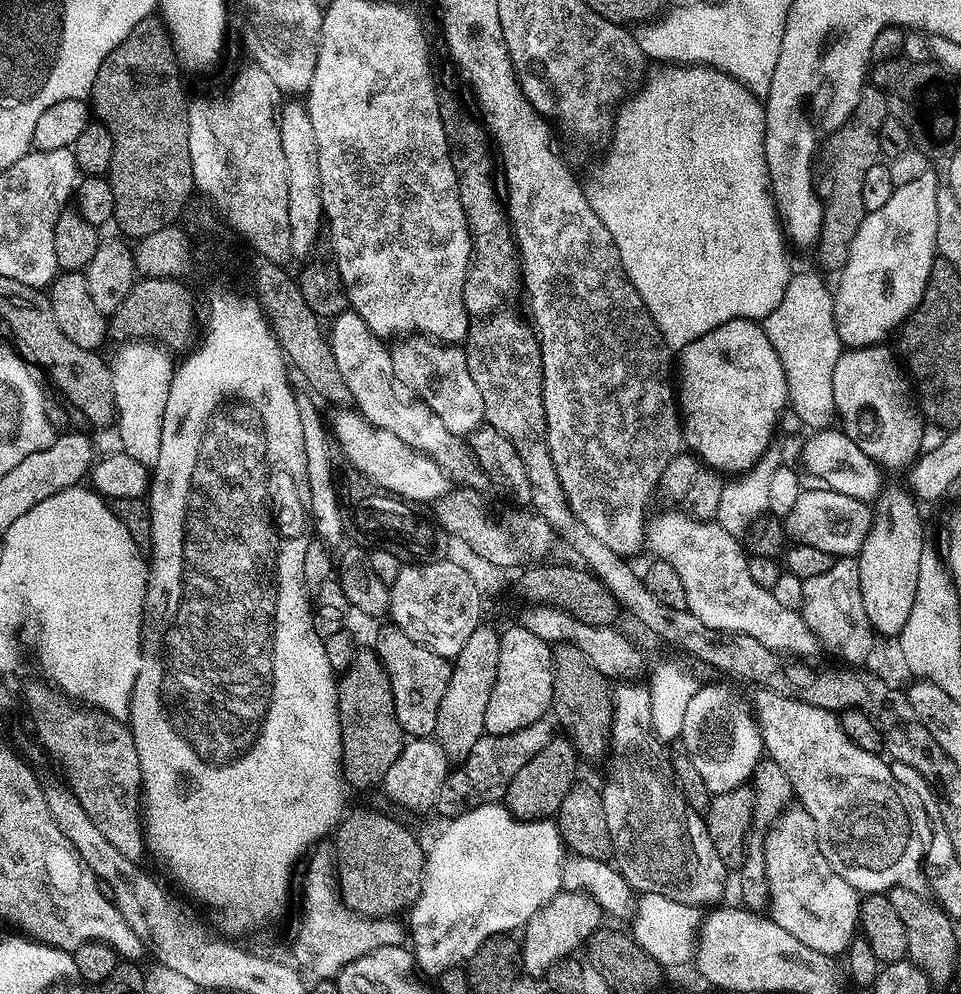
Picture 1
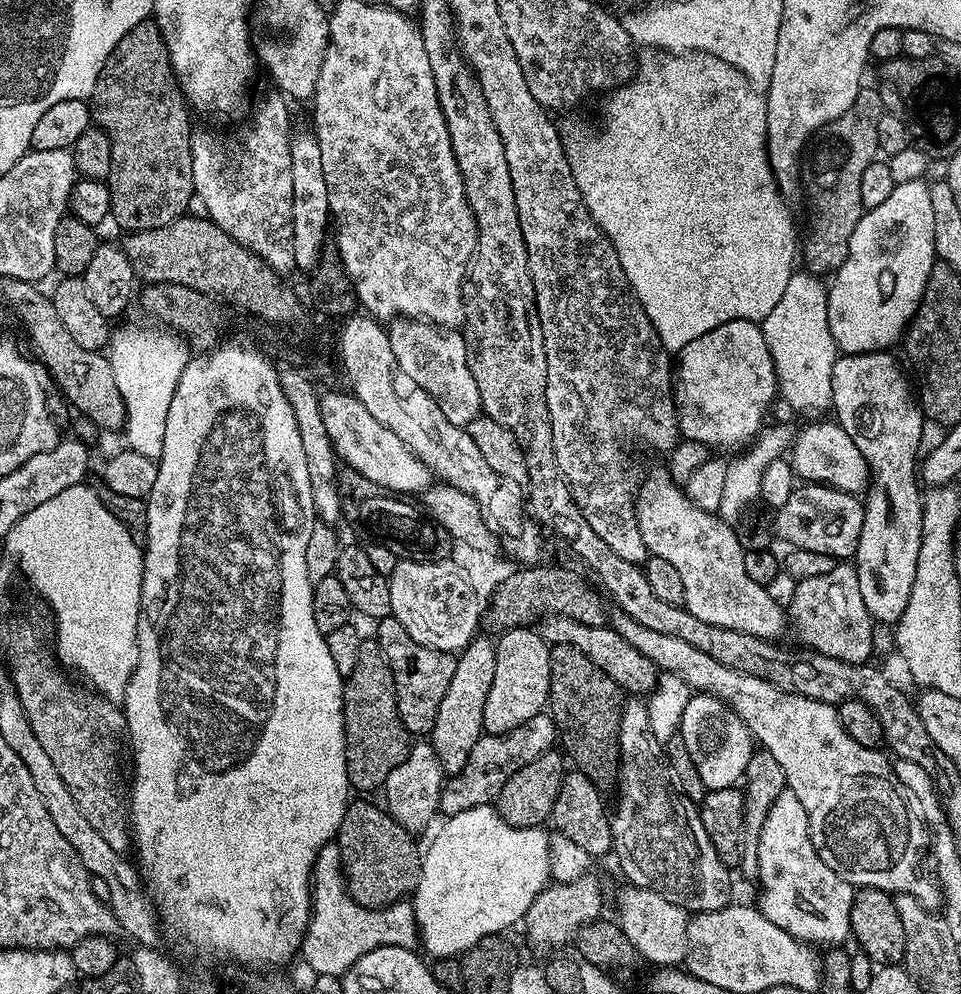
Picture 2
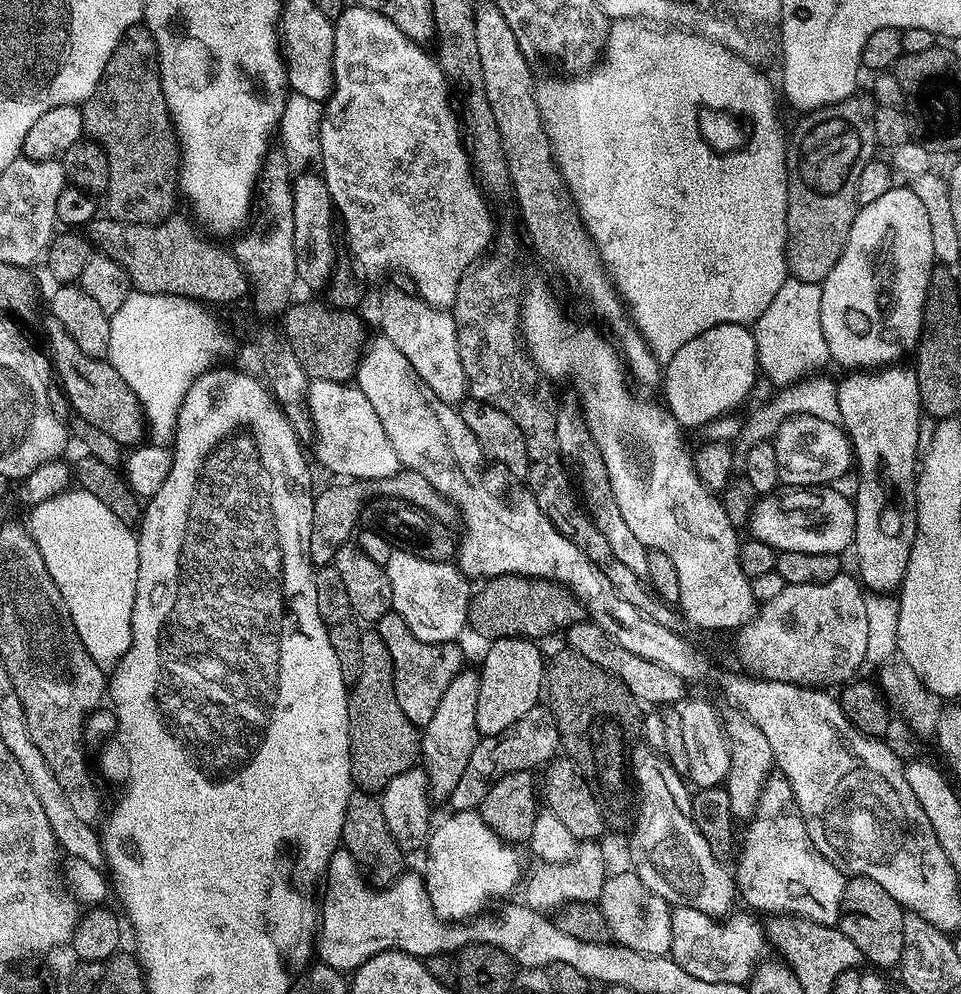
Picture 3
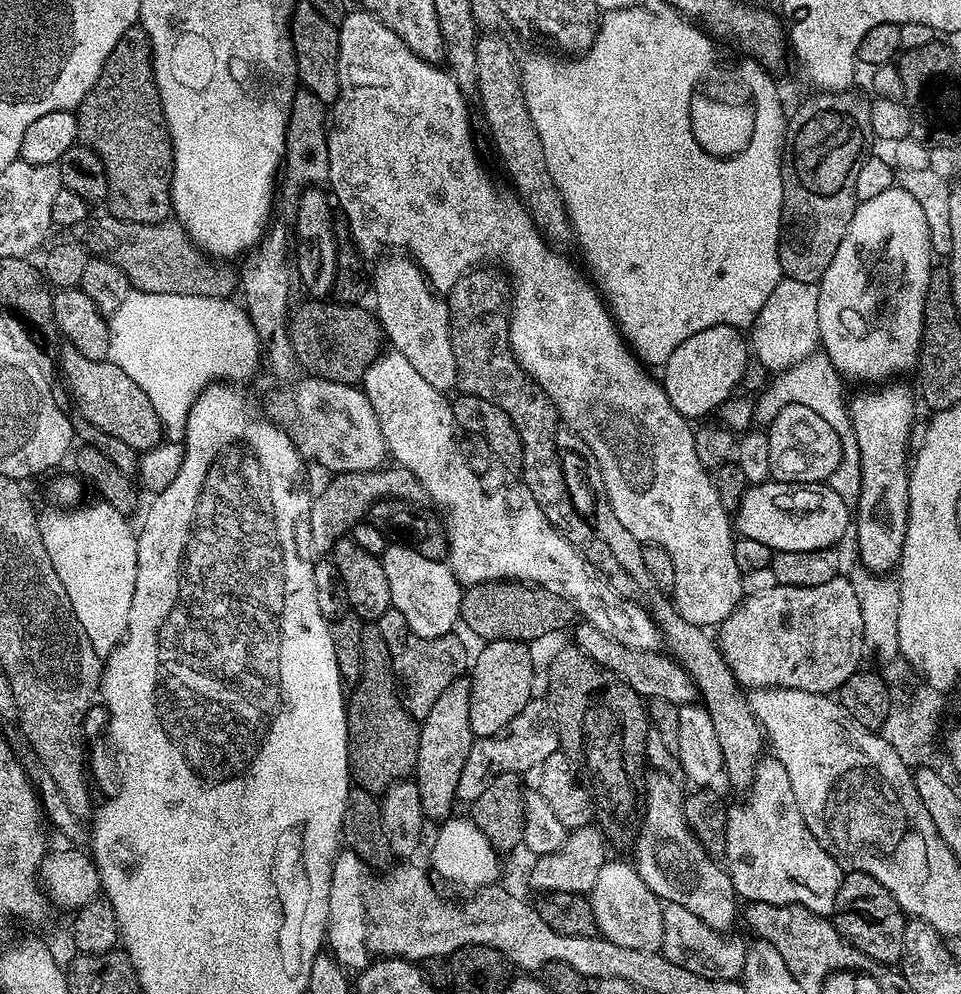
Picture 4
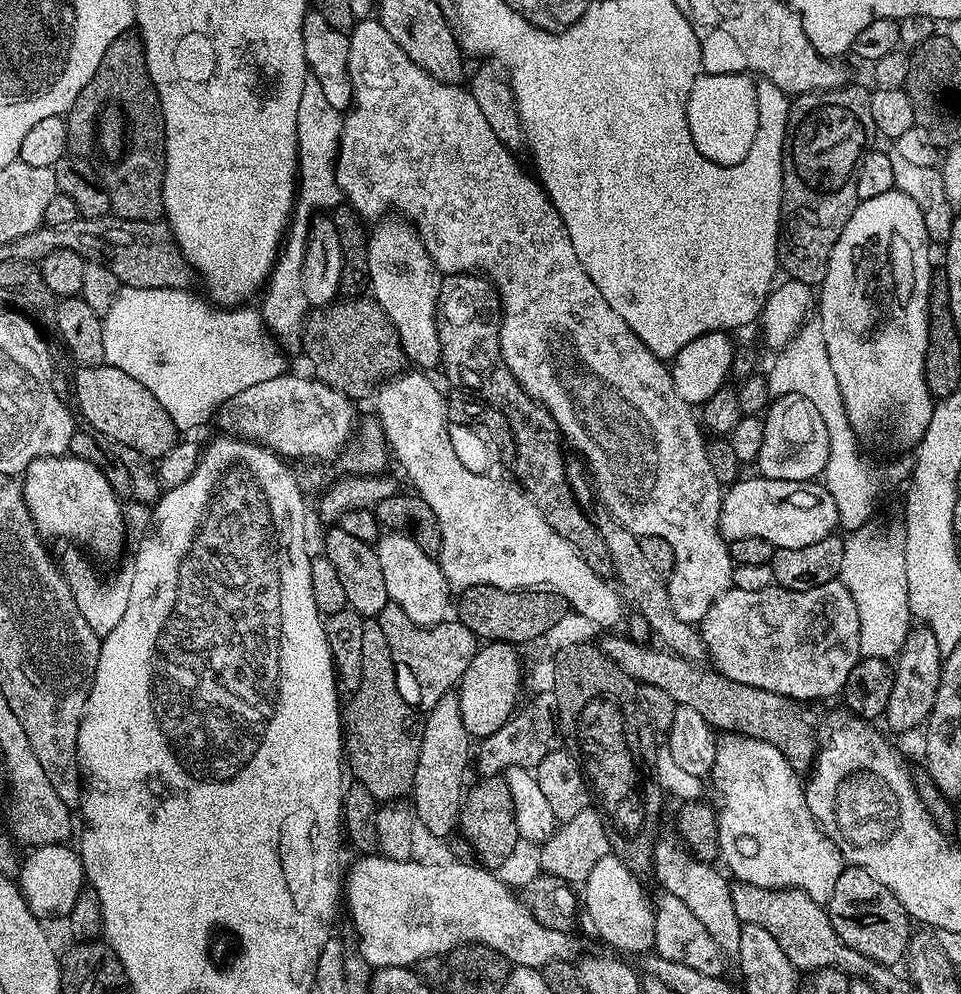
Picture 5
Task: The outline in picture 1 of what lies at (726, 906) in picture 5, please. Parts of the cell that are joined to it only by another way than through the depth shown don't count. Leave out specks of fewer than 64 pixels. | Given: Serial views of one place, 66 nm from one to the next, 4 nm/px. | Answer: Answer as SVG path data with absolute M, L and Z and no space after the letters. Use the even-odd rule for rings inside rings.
M620 682L620 684L611 689L612 694L612 729L608 733L608 749L606 753L606 761L608 760L608 777L605 778L604 784L600 788L600 797L602 798L602 810L606 810L606 826L610 830L610 838L612 839L612 856L614 864L619 872L622 873L628 885L637 893L643 894L662 894L666 898L670 898L674 902L682 902L683 904L695 904L697 906L705 906L718 899L724 892L724 875L726 869L722 858L718 858L718 850L714 850L714 842L710 842L710 834L708 828L704 825L704 816L690 808L684 800L684 795L680 793L676 787L675 779L672 775L672 757L669 749L666 747L665 741L658 738L658 734L654 730L654 717L650 712L651 692L647 683L628 684L632 682Z

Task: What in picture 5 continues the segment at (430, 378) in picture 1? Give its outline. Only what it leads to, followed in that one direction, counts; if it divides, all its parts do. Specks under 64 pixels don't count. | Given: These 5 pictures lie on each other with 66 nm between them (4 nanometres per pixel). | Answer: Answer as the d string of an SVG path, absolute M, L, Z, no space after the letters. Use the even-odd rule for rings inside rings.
M384 218L368 238L370 258L370 296L386 312L397 331L404 355L417 369L429 370L441 363L440 339L436 329L436 317L440 302L438 269L426 250L424 240L407 219Z

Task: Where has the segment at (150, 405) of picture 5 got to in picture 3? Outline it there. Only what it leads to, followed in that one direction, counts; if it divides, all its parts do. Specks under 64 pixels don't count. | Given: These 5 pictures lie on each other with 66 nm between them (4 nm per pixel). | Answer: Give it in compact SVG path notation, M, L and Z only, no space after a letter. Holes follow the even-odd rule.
M49 315L45 320L44 332L48 335L48 352L52 355L52 364L56 367L57 374L60 375L59 387L71 411L73 408L79 419L98 427L103 434L110 435L121 446L139 445L146 436L146 421L134 390L130 390L130 386L122 382L118 370L114 370L114 366L109 364L107 359L82 354L82 350L78 350L74 338L66 334L58 318Z

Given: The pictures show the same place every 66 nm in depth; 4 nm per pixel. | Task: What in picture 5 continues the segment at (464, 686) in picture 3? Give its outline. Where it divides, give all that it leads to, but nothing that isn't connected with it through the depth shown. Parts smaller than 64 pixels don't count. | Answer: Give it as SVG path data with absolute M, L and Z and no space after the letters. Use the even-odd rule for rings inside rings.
M455 691L447 692L435 706L427 709L422 720L422 731L424 737L412 779L410 804L423 831L425 828L432 836L448 836L458 828L460 806L466 791L464 771L470 768L470 737L466 726L462 726L462 710L456 701Z

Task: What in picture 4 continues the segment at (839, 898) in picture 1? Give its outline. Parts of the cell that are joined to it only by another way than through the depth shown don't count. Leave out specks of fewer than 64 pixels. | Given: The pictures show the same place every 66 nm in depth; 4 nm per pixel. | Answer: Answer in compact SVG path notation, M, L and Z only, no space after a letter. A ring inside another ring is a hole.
M774 758L761 759L746 796L748 805L745 808L729 807L726 826L726 871L736 888L737 897L741 901L758 904L801 904L814 914L831 917L837 909L836 895L840 889L842 869L840 863L814 838L814 834L810 834L796 805L794 790L790 790L790 774L786 774L784 767Z

